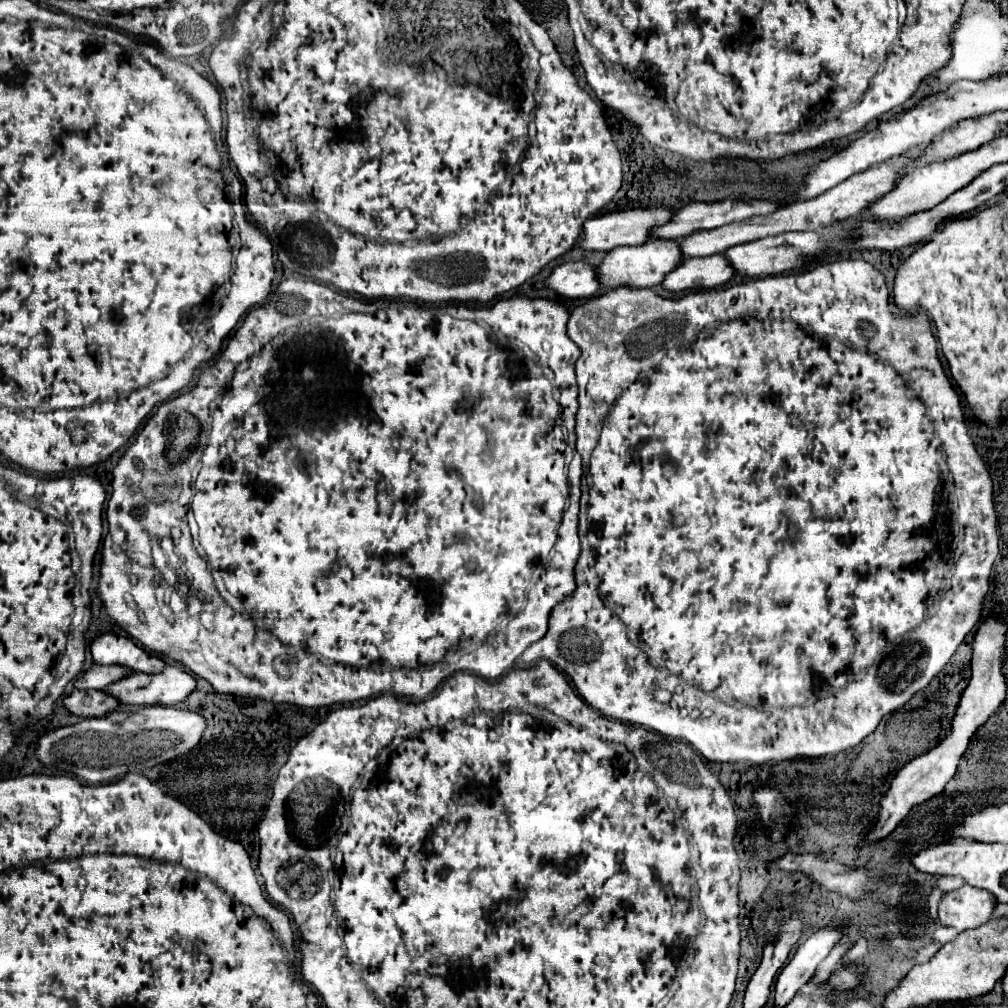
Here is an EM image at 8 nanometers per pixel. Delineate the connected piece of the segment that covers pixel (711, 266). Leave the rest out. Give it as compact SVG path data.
M722 254L706 258L688 258L664 278L662 288L672 294L696 292L704 288L712 290L724 286L732 276L734 272Z

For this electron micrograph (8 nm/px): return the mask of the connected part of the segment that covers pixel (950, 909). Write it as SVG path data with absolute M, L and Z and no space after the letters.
M962 886L942 896L938 920L944 926L954 926L958 932L962 932L986 924L994 916L996 908L998 900L988 890Z

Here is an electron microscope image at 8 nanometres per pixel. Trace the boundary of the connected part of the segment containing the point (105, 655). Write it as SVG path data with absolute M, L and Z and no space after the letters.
M102 634L96 636L90 642L90 652L94 664L118 664L126 666L134 672L160 672L164 668L164 662L146 652L142 646L138 646L132 638L126 636L116 636L116 634Z

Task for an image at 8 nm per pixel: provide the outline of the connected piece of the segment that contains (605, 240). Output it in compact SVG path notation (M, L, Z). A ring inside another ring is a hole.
M636 208L636 210L622 210L622 212L608 212L604 216L596 216L584 222L582 226L582 242L580 248L586 252L610 252L618 246L640 246L644 242L648 242L648 232L652 226L656 224L664 224L668 222L672 216L672 212L668 208L652 208L652 210L644 210L644 208Z

